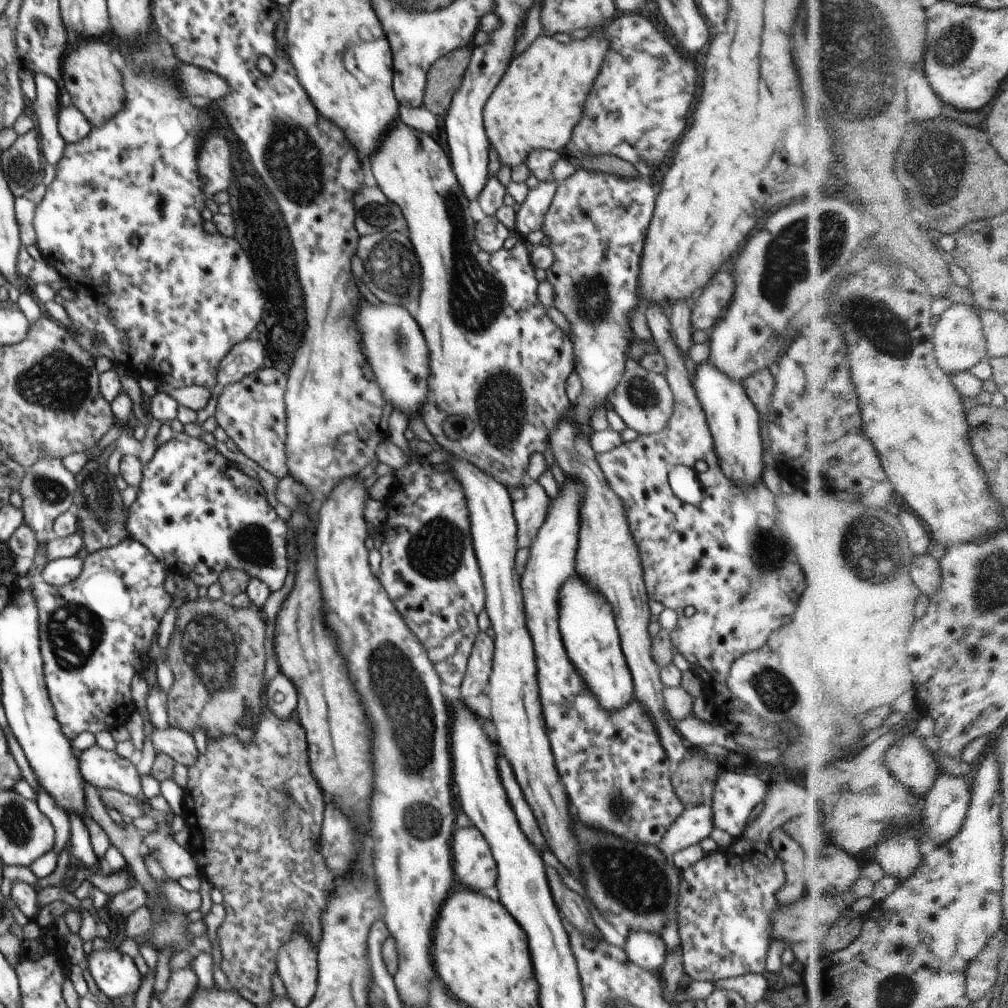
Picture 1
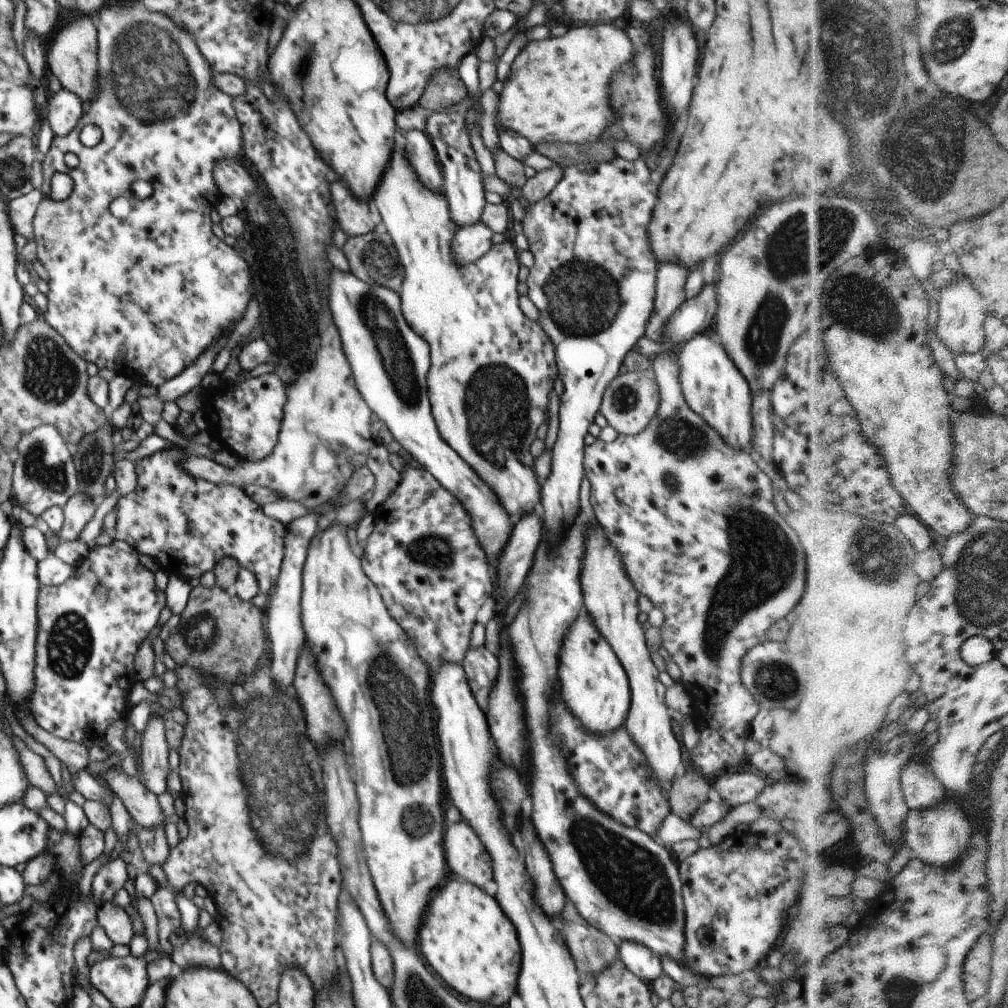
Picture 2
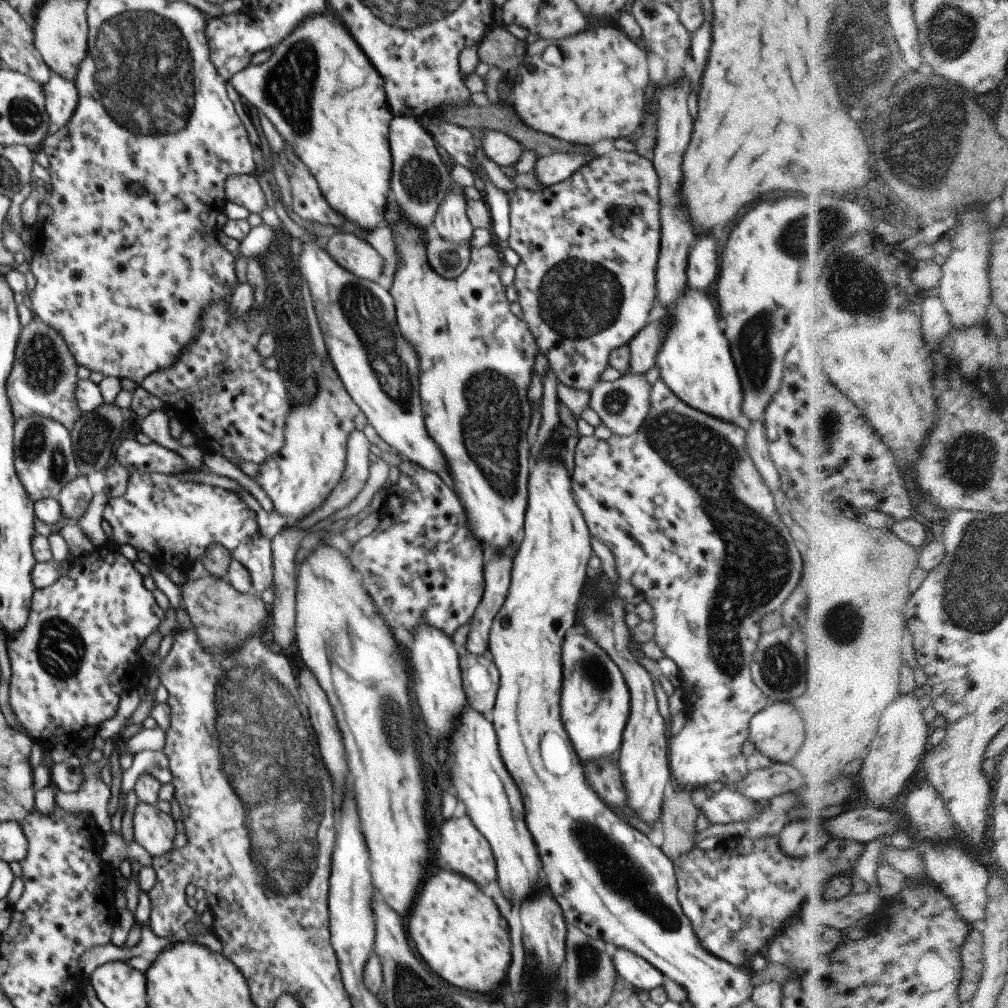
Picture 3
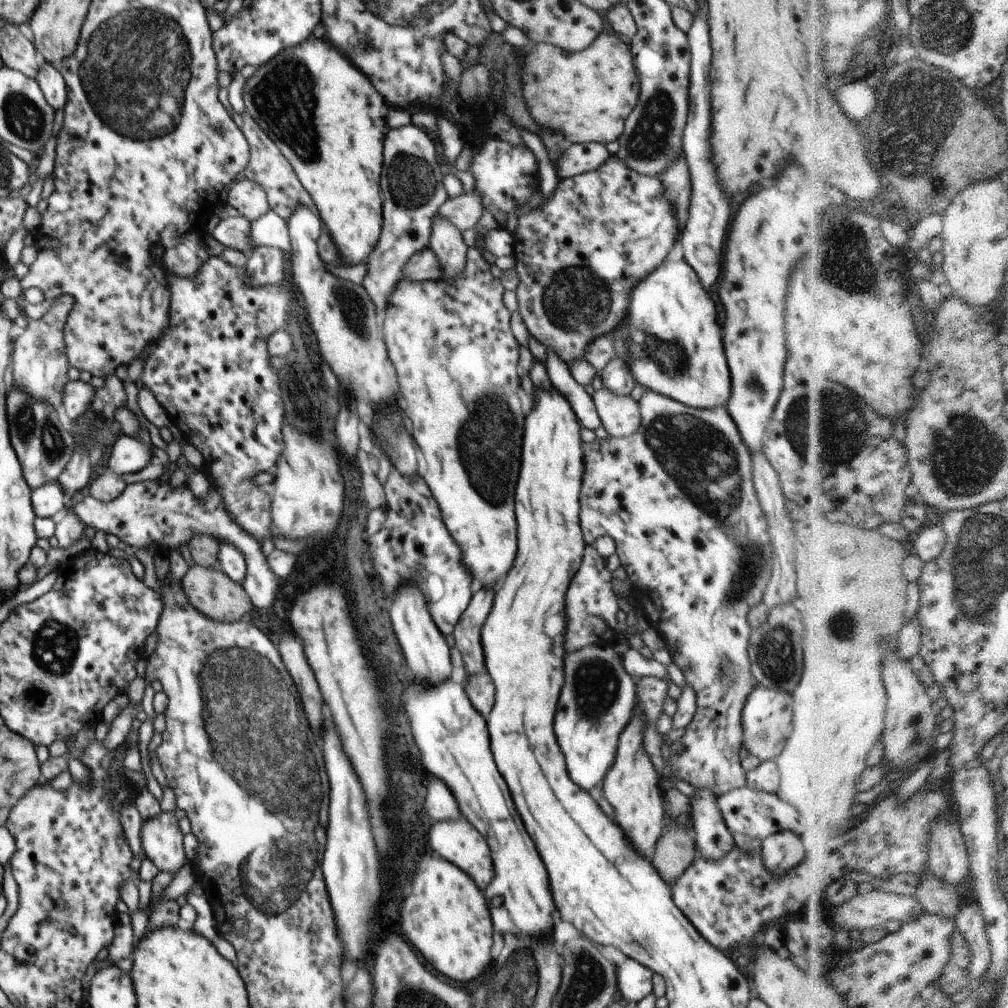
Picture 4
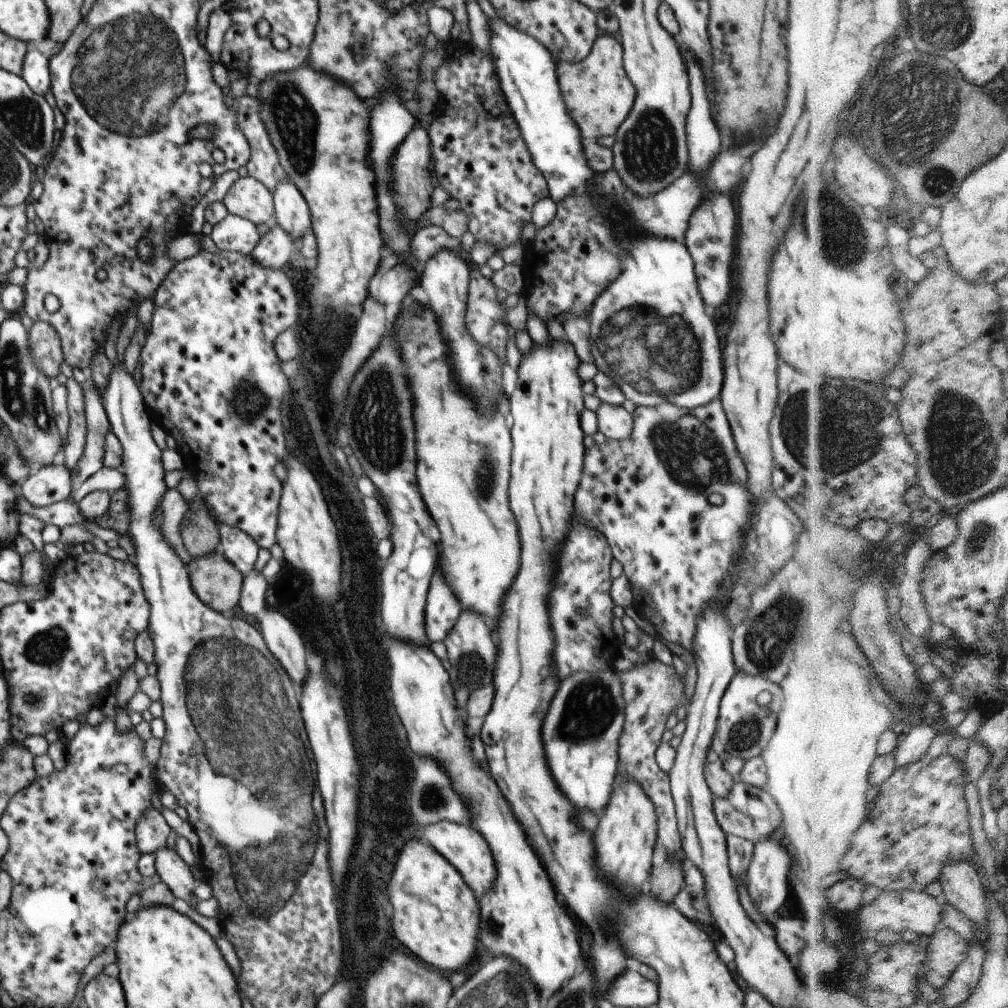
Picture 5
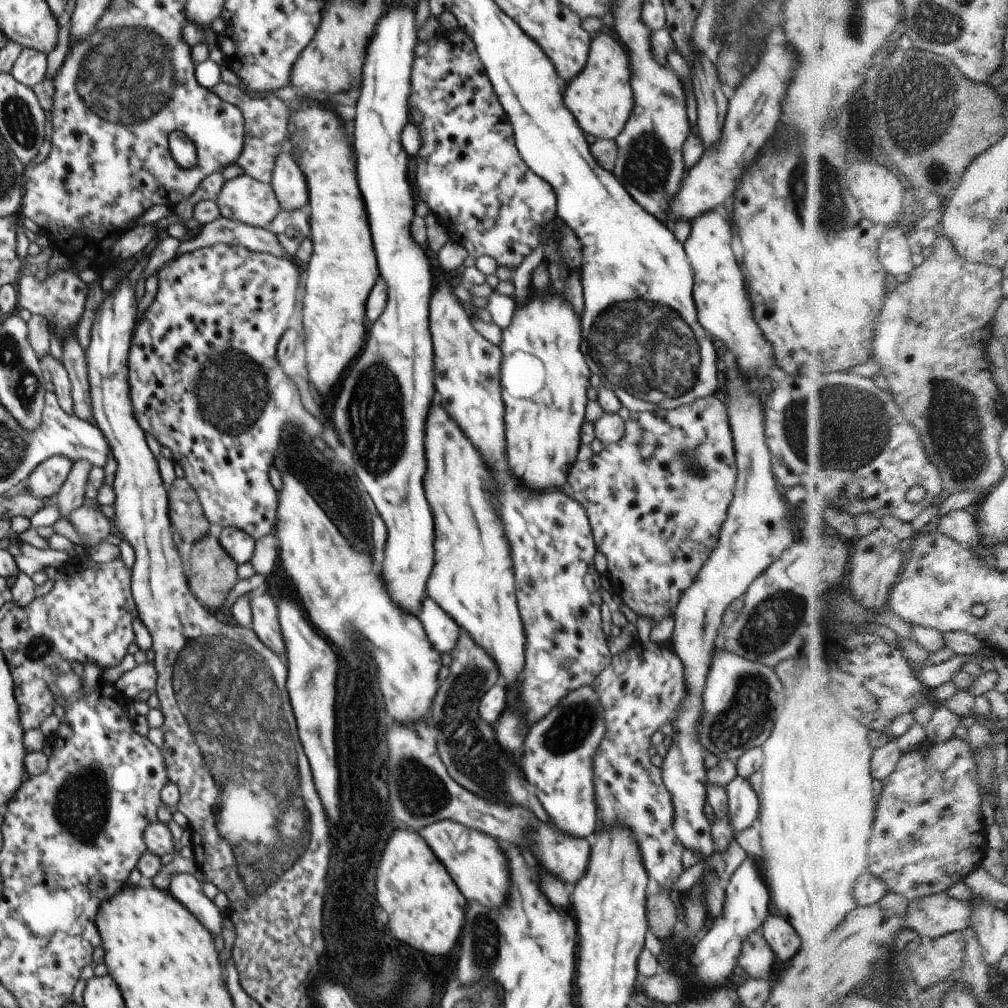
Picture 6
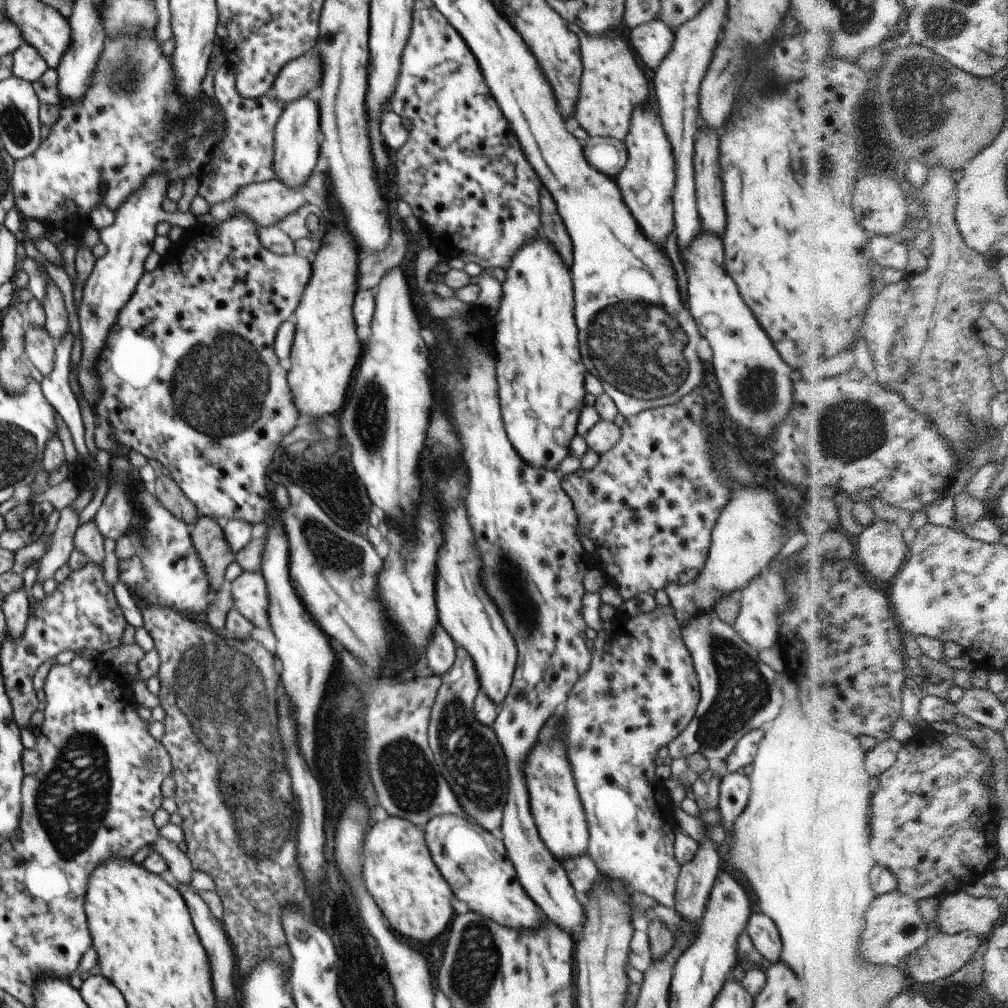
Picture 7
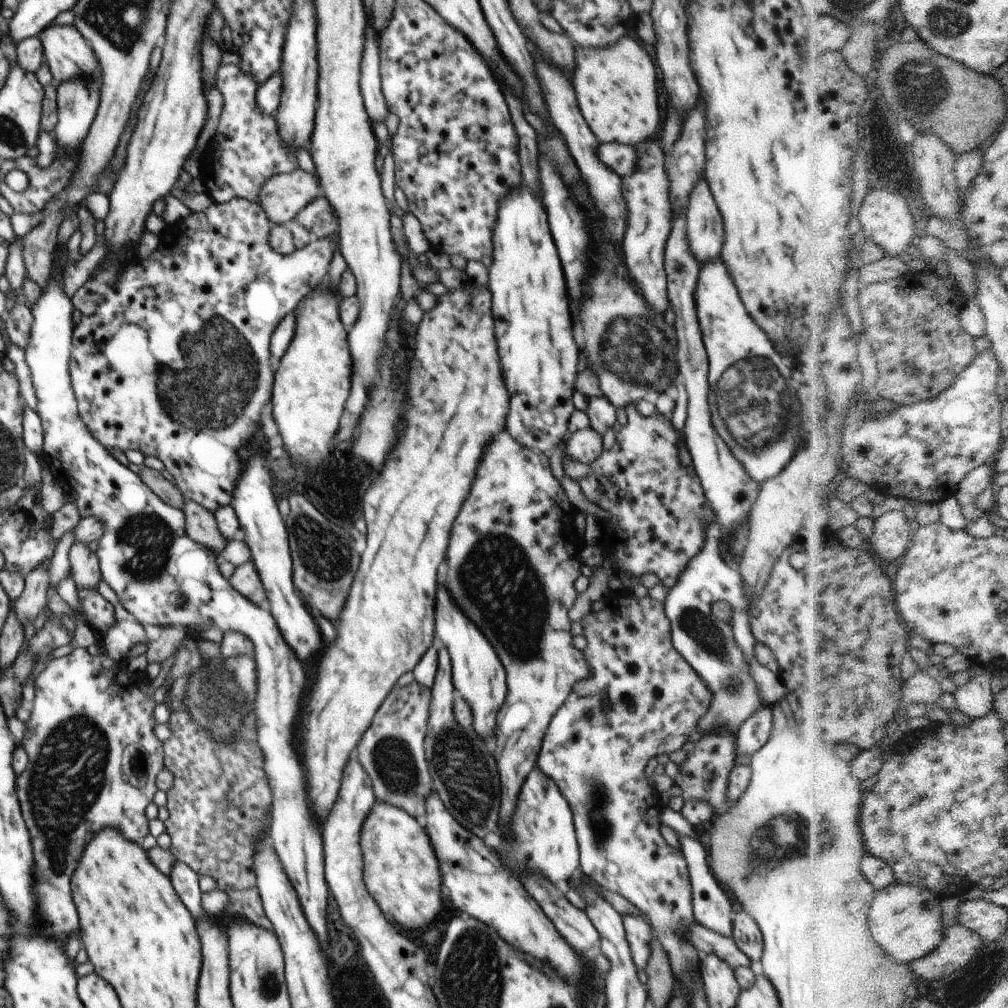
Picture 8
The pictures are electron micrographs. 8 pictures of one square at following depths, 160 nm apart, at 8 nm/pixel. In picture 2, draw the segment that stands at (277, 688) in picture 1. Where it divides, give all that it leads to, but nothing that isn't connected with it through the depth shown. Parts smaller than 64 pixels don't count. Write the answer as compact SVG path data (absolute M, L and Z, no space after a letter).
M305 515L294 519L286 526L285 557L281 564L280 574L275 584L270 607L265 611L268 617L268 640L272 652L271 676L278 689L291 689L294 680L294 670L298 662L298 654L305 642L305 632L301 623L301 592L303 589L303 568L311 539L318 532L320 515Z

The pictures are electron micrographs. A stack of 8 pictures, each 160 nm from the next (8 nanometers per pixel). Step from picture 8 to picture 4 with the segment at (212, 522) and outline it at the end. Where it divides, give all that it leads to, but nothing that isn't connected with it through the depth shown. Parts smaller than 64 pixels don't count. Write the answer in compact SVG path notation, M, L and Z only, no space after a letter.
M196 564L190 566L182 579L181 587L189 603L198 610L198 612L201 612L209 619L221 623L238 622L244 614L252 612L255 608L242 584L233 581L222 570L207 569L206 567L201 567Z

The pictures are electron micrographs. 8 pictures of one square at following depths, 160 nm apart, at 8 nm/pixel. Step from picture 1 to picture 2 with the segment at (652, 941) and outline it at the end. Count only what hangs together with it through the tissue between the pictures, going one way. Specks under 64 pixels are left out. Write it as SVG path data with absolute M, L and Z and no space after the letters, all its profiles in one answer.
M622 941L619 947L619 957L638 978L649 984L663 973L659 955L640 943Z

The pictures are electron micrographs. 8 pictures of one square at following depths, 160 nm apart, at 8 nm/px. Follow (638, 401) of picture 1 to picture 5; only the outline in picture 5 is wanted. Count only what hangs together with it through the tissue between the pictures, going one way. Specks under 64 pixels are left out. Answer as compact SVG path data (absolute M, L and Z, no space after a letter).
M601 402L597 409L599 431L610 440L624 440L633 431L633 414L623 405L614 406Z

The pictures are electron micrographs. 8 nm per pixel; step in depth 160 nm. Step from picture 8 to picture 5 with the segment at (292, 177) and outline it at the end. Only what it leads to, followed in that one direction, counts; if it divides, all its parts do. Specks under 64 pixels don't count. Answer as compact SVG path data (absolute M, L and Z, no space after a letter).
M250 175L236 180L227 190L222 202L230 214L248 219L256 226L274 221L273 194Z

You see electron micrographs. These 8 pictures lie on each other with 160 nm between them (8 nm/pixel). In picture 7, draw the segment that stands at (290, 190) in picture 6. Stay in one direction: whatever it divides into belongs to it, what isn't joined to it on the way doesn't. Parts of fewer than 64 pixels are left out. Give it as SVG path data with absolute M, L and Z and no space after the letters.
M300 97L289 102L282 111L275 126L273 167L275 178L292 189L307 186L308 178L319 169L316 156L320 150L320 126L318 126L318 108L309 97Z

